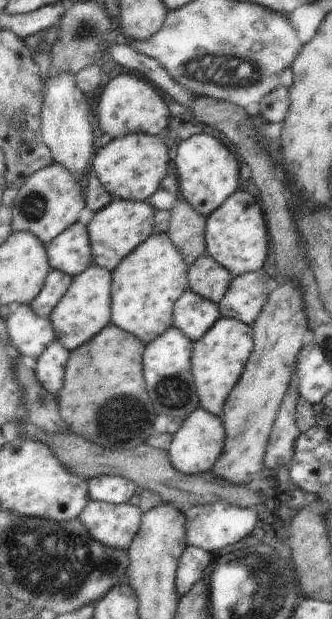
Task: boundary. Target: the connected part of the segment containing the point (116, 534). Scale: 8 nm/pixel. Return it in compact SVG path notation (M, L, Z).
M91 501L79 514L78 520L100 544L128 551L141 527L143 516L140 506Z

